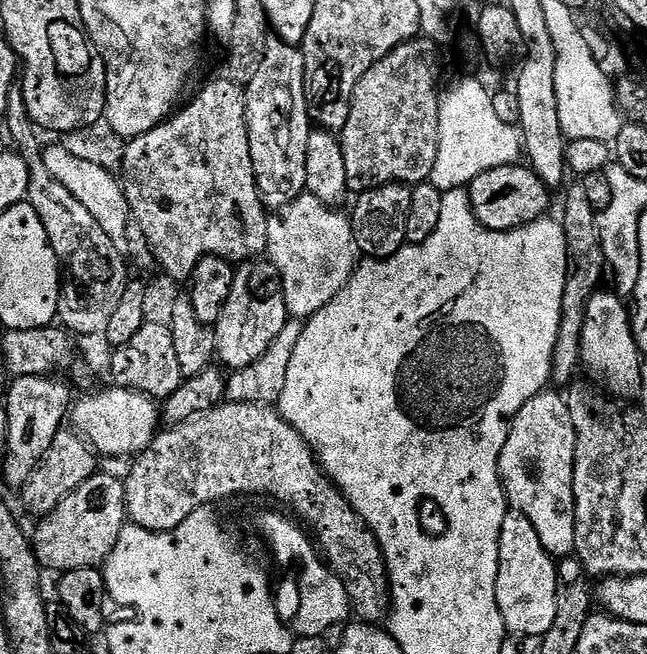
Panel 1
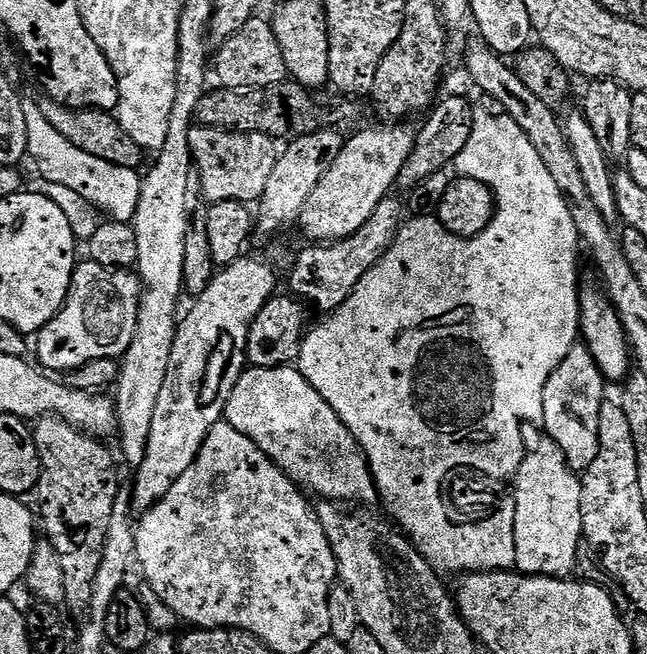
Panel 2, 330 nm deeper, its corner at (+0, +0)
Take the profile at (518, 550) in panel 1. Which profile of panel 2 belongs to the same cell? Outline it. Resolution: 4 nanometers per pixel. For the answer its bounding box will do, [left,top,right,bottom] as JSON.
[514,427,582,578]

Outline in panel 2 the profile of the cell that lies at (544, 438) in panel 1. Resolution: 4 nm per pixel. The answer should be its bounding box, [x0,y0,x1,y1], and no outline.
[542,342,606,474]

